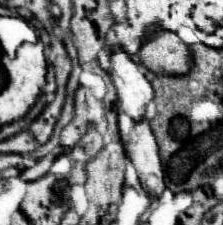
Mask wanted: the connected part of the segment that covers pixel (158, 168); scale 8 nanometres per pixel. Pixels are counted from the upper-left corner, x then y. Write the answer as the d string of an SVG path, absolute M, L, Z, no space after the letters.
M148 123L134 125L134 131L130 135L130 145L128 145L128 157L138 171L142 189L150 197L160 197L162 191L166 189L164 171L158 157L158 145Z

